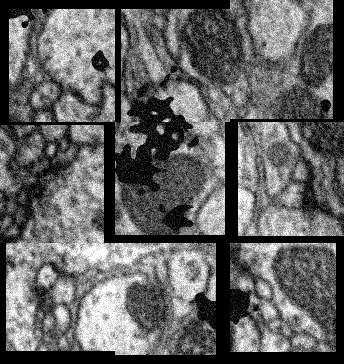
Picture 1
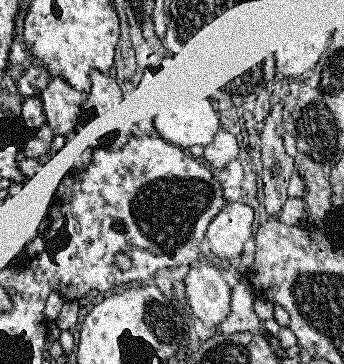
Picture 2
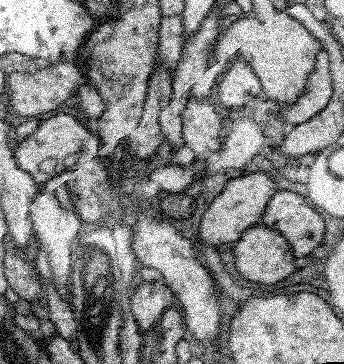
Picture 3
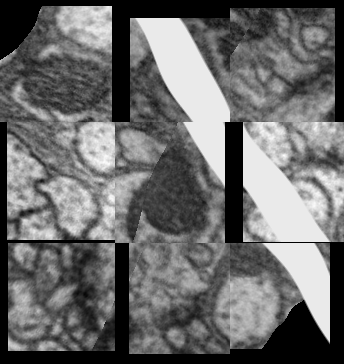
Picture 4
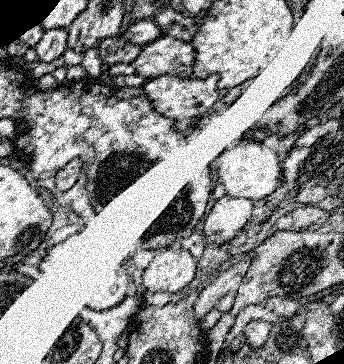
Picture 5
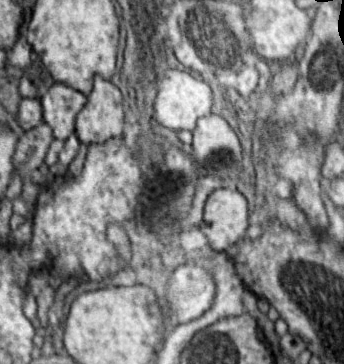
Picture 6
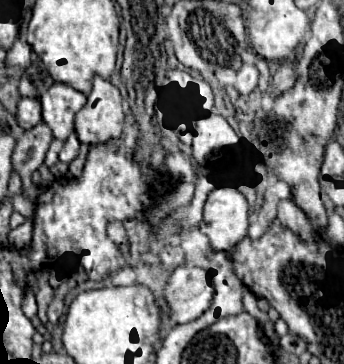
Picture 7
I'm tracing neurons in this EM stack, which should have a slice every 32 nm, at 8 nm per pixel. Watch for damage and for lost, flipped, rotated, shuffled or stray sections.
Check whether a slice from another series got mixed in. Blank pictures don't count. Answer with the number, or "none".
3

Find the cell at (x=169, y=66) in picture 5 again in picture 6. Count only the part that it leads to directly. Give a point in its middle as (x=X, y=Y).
(x=61, y=103)

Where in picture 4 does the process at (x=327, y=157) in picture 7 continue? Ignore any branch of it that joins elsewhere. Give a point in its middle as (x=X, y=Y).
(x=282, y=22)

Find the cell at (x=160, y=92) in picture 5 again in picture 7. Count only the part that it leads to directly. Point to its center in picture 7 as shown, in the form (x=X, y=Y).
(x=101, y=121)

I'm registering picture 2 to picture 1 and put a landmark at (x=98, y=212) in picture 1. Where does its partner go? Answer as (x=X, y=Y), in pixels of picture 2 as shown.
(x=114, y=217)

